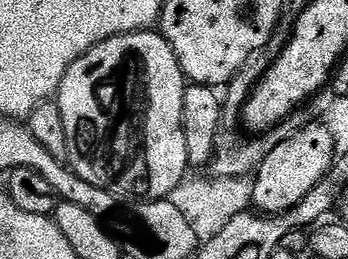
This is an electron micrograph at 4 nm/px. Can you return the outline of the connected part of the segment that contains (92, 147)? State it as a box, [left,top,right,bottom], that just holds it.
[58,31,190,200]

